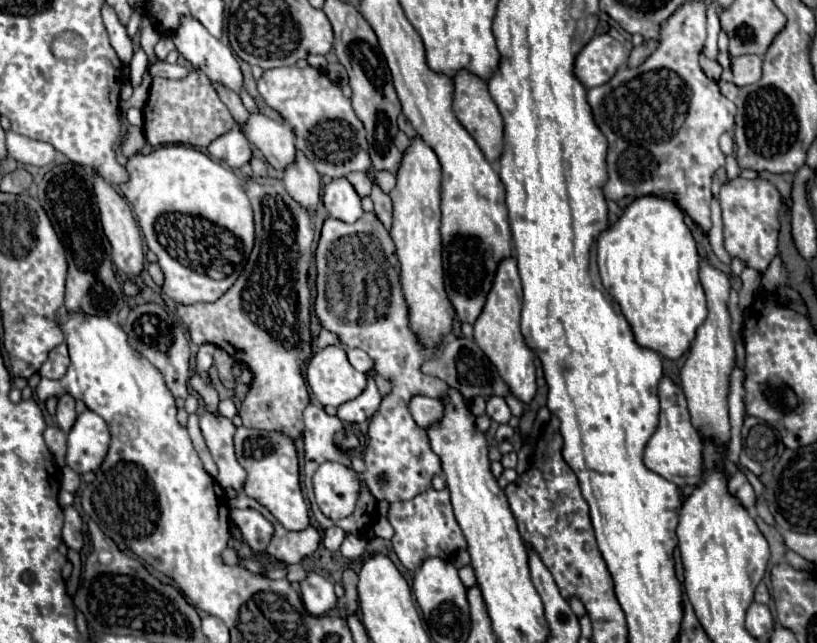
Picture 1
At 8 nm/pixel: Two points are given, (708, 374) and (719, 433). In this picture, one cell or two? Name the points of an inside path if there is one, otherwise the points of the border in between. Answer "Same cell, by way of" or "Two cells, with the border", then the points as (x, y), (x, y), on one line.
Same cell, by way of (718, 403)

